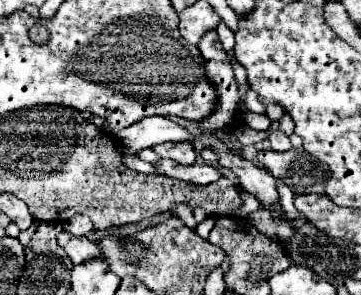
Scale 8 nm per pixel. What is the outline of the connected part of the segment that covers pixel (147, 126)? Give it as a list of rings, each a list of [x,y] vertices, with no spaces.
[[[145,117],[143,121],[121,129],[115,137],[121,141],[121,147],[125,147],[131,155],[157,143],[193,141],[193,135],[169,117]]]

